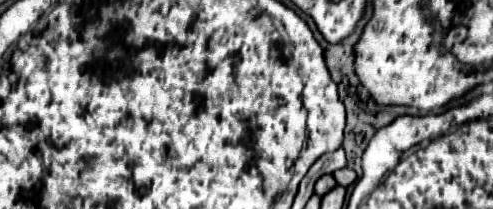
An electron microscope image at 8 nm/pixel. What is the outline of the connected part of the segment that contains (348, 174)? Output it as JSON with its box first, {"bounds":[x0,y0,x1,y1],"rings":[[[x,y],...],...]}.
{"bounds":[333,168,357,188],"rings":[[[341,168],[341,170],[339,170],[339,172],[335,172],[333,176],[335,176],[337,184],[339,184],[339,186],[343,186],[343,188],[347,188],[347,186],[357,178],[357,176],[355,176],[355,172],[353,172],[351,168]]]}

